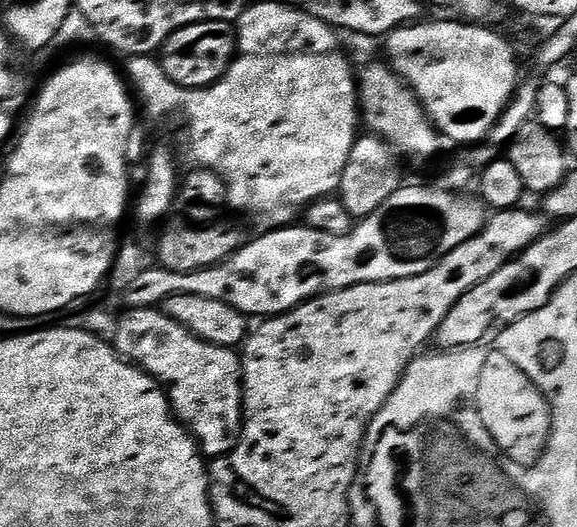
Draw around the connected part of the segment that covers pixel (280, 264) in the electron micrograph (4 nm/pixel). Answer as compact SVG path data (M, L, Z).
M402 184L400 189L387 199L370 217L358 220L352 232L347 235L327 235L327 231L310 229L304 223L294 223L279 229L262 232L254 241L246 240L236 253L226 261L220 261L206 269L196 269L190 273L172 273L170 269L148 267L132 282L123 294L129 309L148 309L160 306L171 295L203 295L203 299L215 299L235 307L235 311L250 318L268 319L280 313L289 313L314 297L324 293L334 293L347 287L366 285L372 281L394 281L423 275L431 271L455 247L467 243L479 235L485 227L487 209L476 196L449 192L445 188L428 189L425 185Z

